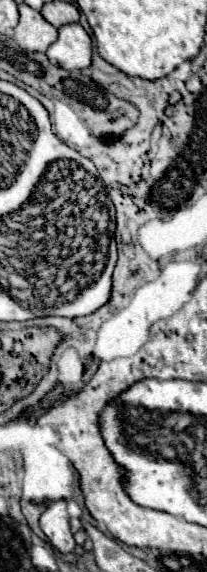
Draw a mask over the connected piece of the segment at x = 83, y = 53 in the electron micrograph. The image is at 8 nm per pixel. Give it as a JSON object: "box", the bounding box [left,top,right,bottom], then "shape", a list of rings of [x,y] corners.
{"box":[46,23,92,71],"shape":[[[80,23],[62,25],[62,29],[58,29],[58,39],[46,51],[50,63],[68,71],[90,67],[90,55],[92,39]]]}

